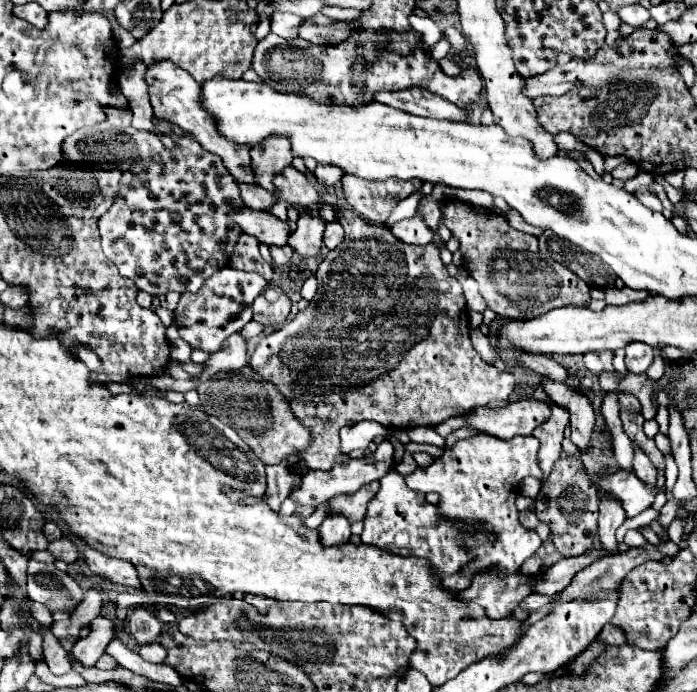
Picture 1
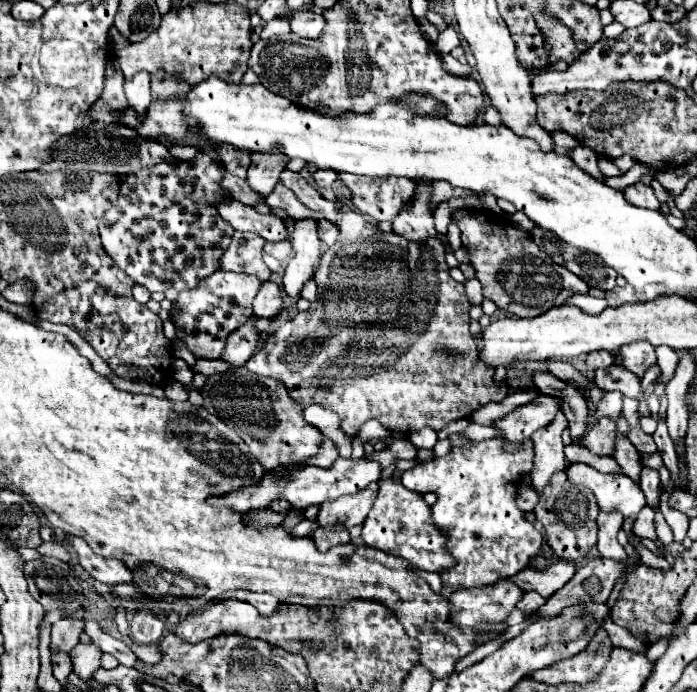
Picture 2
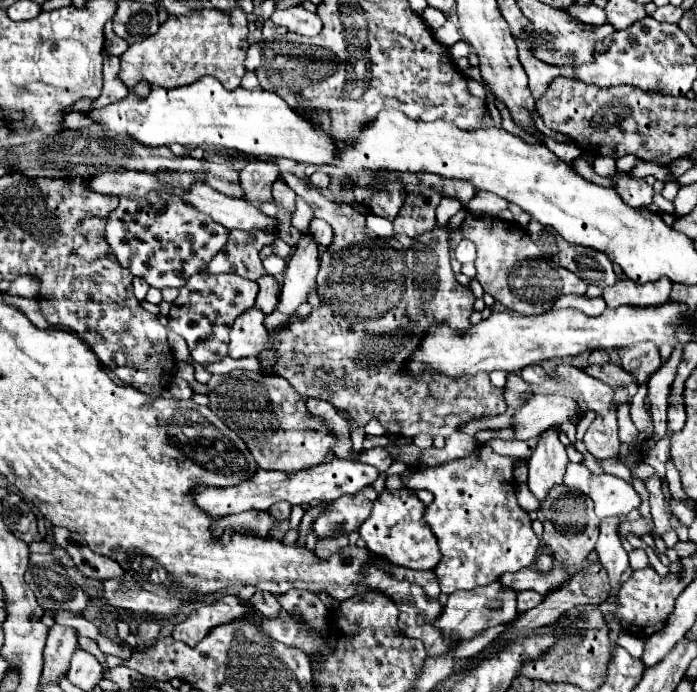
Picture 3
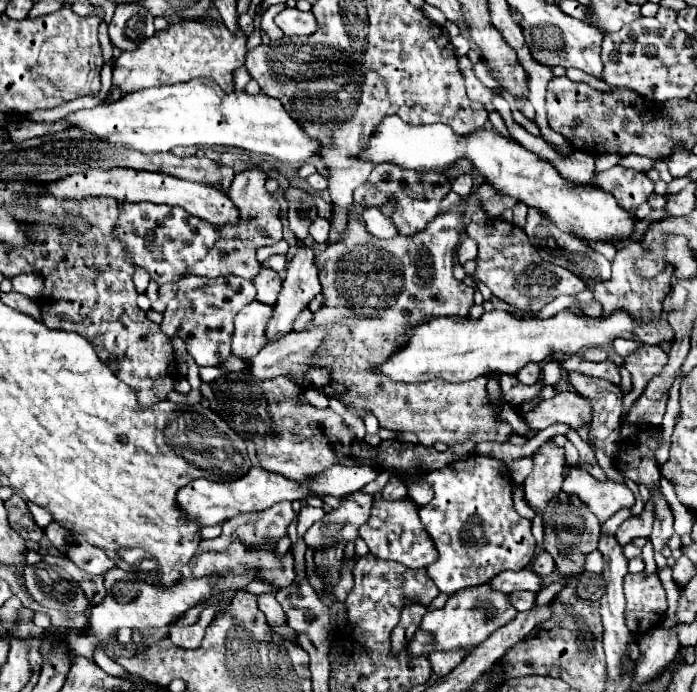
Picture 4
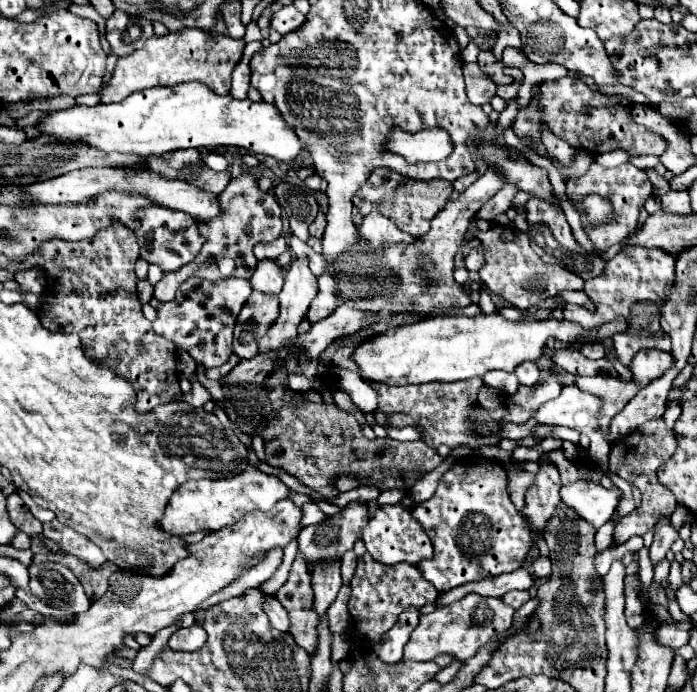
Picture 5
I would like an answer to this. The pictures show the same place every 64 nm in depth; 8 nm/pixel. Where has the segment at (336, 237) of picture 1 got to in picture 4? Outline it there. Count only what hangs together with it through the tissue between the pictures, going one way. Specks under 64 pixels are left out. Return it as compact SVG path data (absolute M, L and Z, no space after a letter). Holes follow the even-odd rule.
M316 218L316 220L312 222L312 226L310 226L310 236L312 236L316 242L324 244L326 238L328 238L328 220Z

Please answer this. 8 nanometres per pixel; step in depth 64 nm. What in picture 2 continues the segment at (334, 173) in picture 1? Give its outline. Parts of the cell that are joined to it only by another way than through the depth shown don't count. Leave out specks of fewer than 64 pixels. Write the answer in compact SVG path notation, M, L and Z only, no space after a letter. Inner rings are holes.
M316 170L312 174L312 178L314 178L316 186L330 186L338 178L338 174L334 170Z

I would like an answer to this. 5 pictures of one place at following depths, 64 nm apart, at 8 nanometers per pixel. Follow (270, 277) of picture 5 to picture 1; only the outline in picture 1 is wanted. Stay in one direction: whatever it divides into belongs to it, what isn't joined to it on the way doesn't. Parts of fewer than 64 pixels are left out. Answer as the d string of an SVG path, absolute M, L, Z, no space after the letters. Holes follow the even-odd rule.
M268 284L264 292L254 300L254 320L262 326L278 328L284 324L290 312L290 298L274 284Z

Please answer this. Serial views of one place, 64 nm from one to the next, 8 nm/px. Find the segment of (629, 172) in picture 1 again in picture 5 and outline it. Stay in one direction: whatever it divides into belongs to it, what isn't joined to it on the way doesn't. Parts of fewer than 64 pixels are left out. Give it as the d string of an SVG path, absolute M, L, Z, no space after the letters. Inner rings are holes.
M622 148L612 150L612 152L606 152L606 154L598 154L598 156L596 156L596 162L604 164L604 166L608 166L608 168L620 166L620 164L624 164L624 162L628 162L628 160L630 160L630 154L628 154L626 150L622 150Z

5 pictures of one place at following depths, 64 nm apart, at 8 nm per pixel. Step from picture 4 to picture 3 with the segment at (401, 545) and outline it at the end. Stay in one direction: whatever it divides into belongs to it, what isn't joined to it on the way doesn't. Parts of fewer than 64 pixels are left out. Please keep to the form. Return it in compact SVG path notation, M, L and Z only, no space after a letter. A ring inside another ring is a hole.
M384 490L376 498L372 514L360 526L358 532L372 554L386 558L398 566L406 566L414 570L432 570L432 566L440 562L442 554L438 550L436 536L432 534L430 526L424 522L422 514L424 514L424 504L416 498L412 490L400 490L400 492Z

